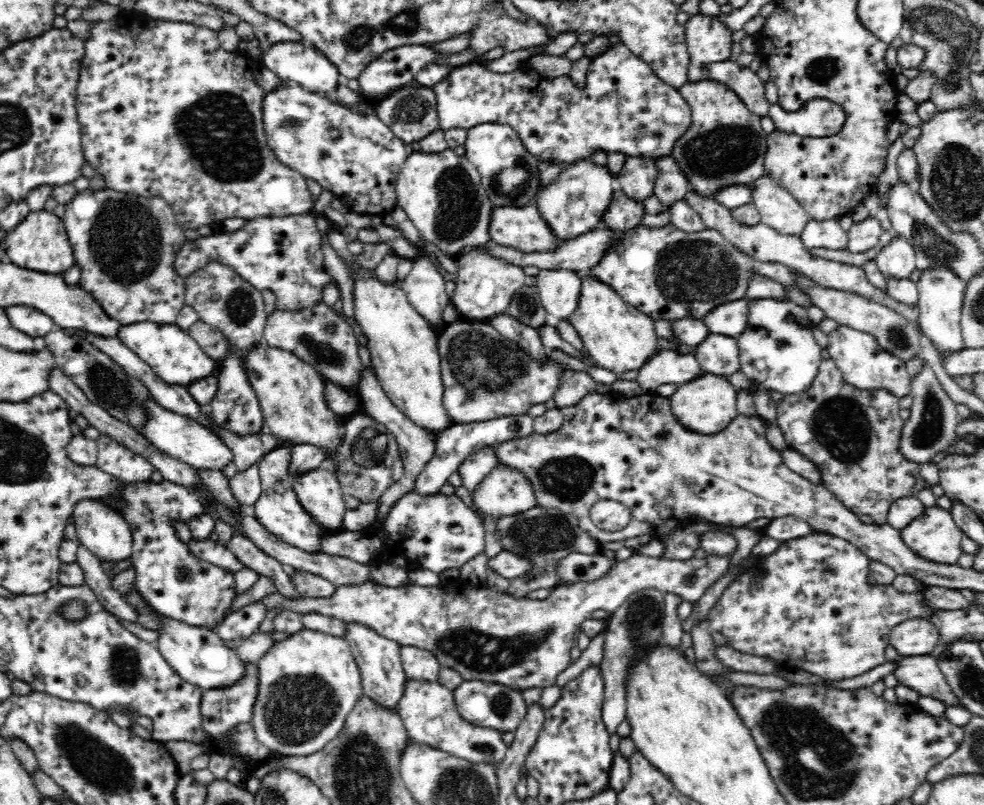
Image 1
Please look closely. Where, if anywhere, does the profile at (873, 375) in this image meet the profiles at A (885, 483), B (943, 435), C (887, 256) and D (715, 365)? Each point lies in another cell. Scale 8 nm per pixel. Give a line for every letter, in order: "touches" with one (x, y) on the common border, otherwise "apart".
A: touches (857, 387)
B: touches (910, 385)
C: apart
D: apart

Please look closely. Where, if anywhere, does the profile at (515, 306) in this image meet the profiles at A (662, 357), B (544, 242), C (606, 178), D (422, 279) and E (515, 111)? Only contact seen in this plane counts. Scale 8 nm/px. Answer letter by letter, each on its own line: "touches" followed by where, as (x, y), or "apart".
A: apart
B: apart
C: apart
D: apart
E: apart

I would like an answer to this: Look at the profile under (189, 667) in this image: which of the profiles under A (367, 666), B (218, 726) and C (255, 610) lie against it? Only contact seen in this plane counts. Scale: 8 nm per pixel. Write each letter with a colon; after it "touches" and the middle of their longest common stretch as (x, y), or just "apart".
A: apart
B: touches (230, 683)
C: touches (218, 636)

